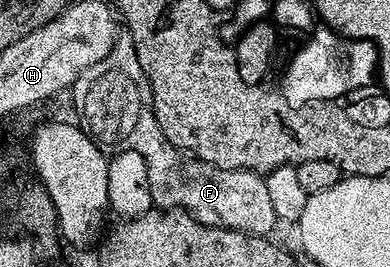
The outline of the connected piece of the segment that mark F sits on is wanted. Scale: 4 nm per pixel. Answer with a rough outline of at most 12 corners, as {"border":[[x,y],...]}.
{"border":[[135,42],[74,82],[84,132],[147,162],[158,209],[248,236],[279,224],[266,177],[165,137]]}

